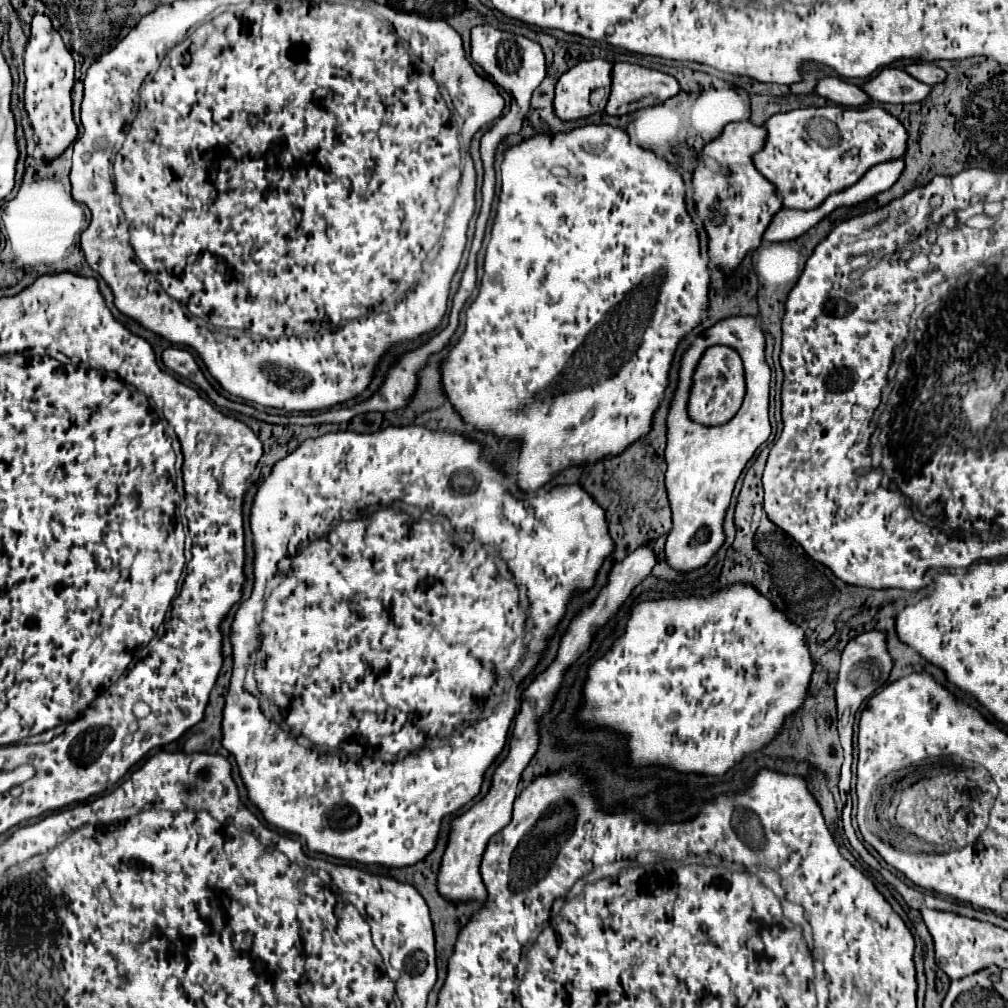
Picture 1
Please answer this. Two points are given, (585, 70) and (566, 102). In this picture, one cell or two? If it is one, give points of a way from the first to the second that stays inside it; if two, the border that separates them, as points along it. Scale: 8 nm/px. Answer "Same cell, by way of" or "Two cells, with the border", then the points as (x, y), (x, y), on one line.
Same cell, by way of (580, 84)

